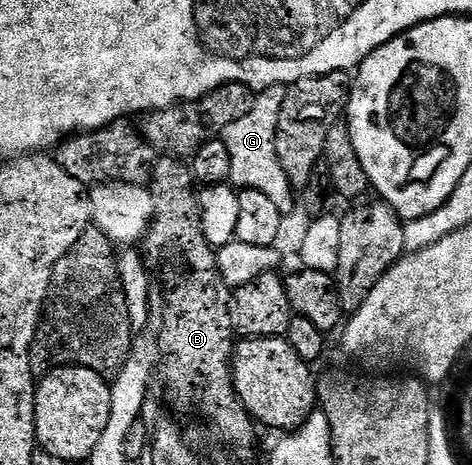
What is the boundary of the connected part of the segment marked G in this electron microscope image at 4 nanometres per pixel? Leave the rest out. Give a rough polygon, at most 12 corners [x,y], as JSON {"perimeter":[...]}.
{"perimeter":[[270,86],[221,134],[229,185],[264,192],[287,212],[276,128],[286,86]]}

